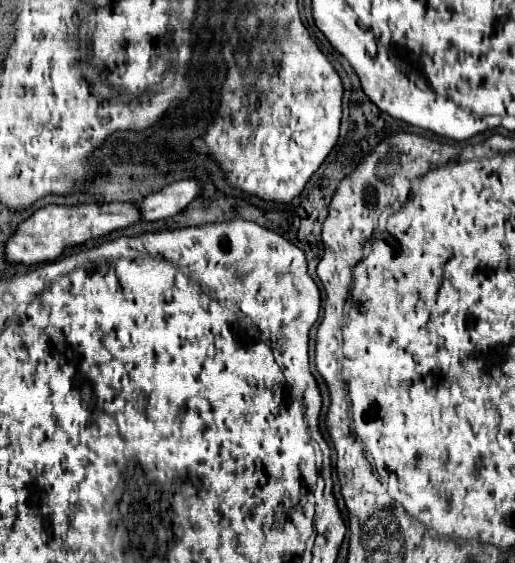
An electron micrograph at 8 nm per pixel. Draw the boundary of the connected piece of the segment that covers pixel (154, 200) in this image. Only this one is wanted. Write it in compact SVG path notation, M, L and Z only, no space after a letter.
M188 178L174 182L166 186L164 190L150 194L140 206L142 206L142 216L144 220L160 220L160 218L170 218L182 212L192 200L196 200L202 194L202 182Z

